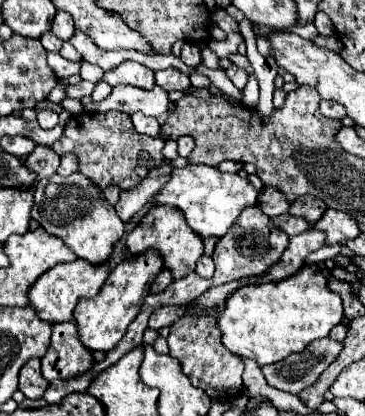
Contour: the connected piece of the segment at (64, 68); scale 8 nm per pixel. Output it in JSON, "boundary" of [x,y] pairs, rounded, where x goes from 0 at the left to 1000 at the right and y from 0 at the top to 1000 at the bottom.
{"boundary":[[[132,127],[132,156],[148,166],[148,175],[164,190],[181,190],[181,185],[208,180],[219,171],[219,151],[192,151],[175,137],[164,137],[159,127]]]}

